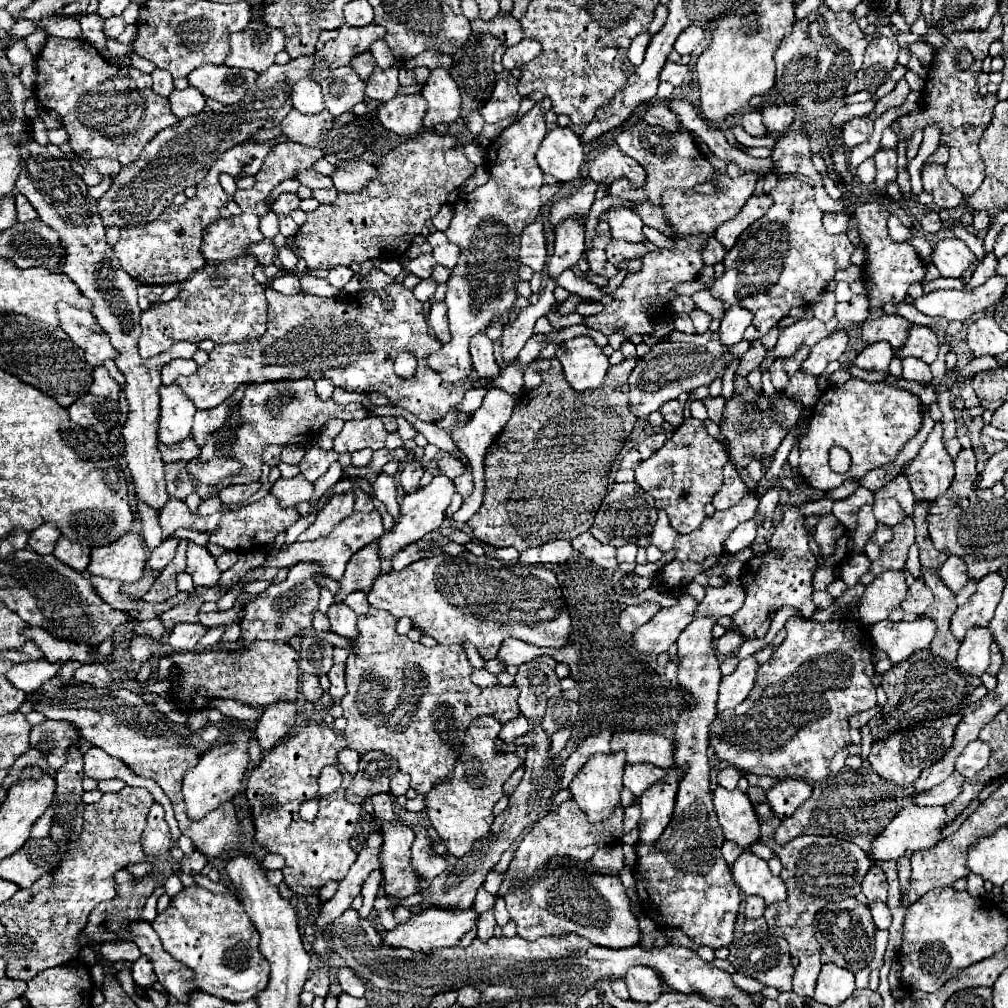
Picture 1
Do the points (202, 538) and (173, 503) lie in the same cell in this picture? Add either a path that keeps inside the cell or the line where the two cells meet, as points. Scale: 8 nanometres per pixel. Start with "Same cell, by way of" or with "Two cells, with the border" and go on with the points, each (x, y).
Two cells, with the border (173, 537), (173, 535), (176, 533), (176, 530), (179, 530), (180, 528), (194, 529), (211, 533)

